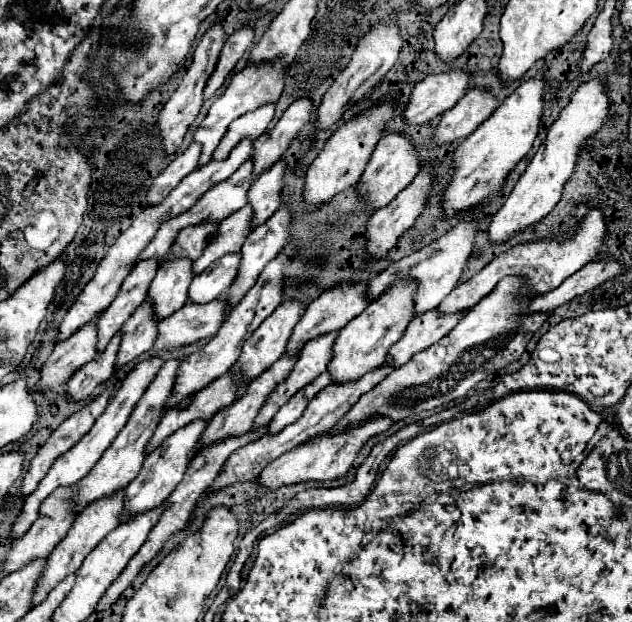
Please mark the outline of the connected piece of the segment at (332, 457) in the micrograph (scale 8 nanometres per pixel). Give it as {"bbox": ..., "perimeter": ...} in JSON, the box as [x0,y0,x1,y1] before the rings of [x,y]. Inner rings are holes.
{"bbox":[258,418,392,490],"perimeter":[[[372,418],[370,422],[364,422],[360,426],[354,426],[342,434],[332,434],[332,432],[326,432],[286,454],[282,454],[280,458],[276,458],[274,462],[270,462],[262,474],[258,476],[258,486],[264,488],[264,490],[278,490],[282,486],[290,486],[290,484],[298,484],[298,482],[308,482],[308,480],[336,480],[336,478],[342,478],[350,468],[352,468],[352,462],[354,458],[360,454],[362,446],[386,432],[388,428],[392,426],[392,420],[390,418]]]}

